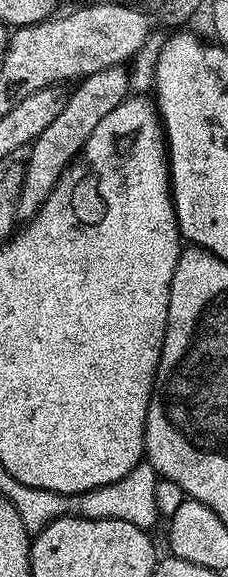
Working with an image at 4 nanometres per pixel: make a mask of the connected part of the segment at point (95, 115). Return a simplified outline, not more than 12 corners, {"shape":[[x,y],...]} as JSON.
{"shape":[[126,64],[93,71],[26,154],[16,215],[41,211],[97,123],[132,92]]}

